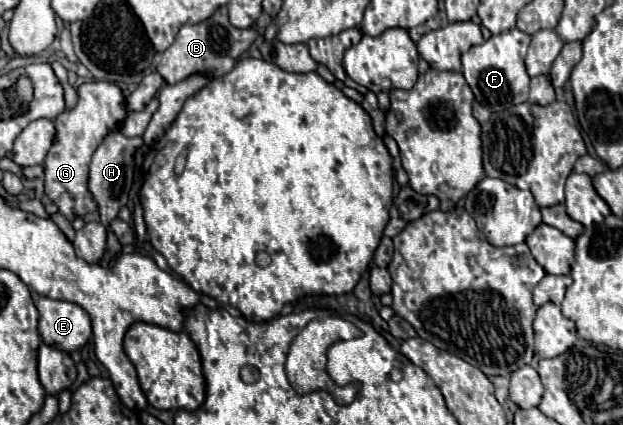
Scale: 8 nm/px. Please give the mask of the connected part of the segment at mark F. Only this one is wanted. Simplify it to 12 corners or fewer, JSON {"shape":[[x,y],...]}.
{"shape":[[493,35],[463,55],[475,99],[489,111],[525,103],[531,37]]}

